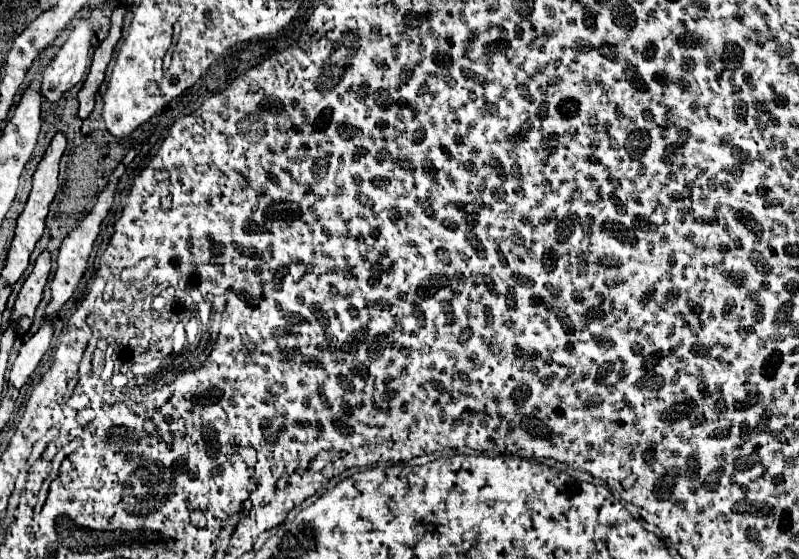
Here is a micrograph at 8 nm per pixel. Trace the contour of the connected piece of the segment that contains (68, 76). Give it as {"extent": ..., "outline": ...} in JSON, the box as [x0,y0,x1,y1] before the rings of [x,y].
{"extent":[40,20,92,104],"outline":[[[78,20],[74,30],[70,30],[68,40],[56,52],[54,60],[44,68],[40,94],[54,104],[68,90],[72,90],[84,76],[88,68],[88,52],[90,52],[92,30],[86,20]]]}

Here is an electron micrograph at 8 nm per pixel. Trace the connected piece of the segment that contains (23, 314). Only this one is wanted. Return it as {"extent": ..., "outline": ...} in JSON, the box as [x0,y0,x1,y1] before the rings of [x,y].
{"extent":[12,252,50,338],"outline":[[[42,252],[34,264],[32,274],[26,278],[26,282],[22,284],[22,290],[14,302],[14,310],[12,310],[12,322],[18,324],[16,328],[16,338],[22,338],[34,320],[34,312],[36,306],[42,300],[42,290],[44,284],[48,280],[48,272],[50,272],[50,254]]]}

